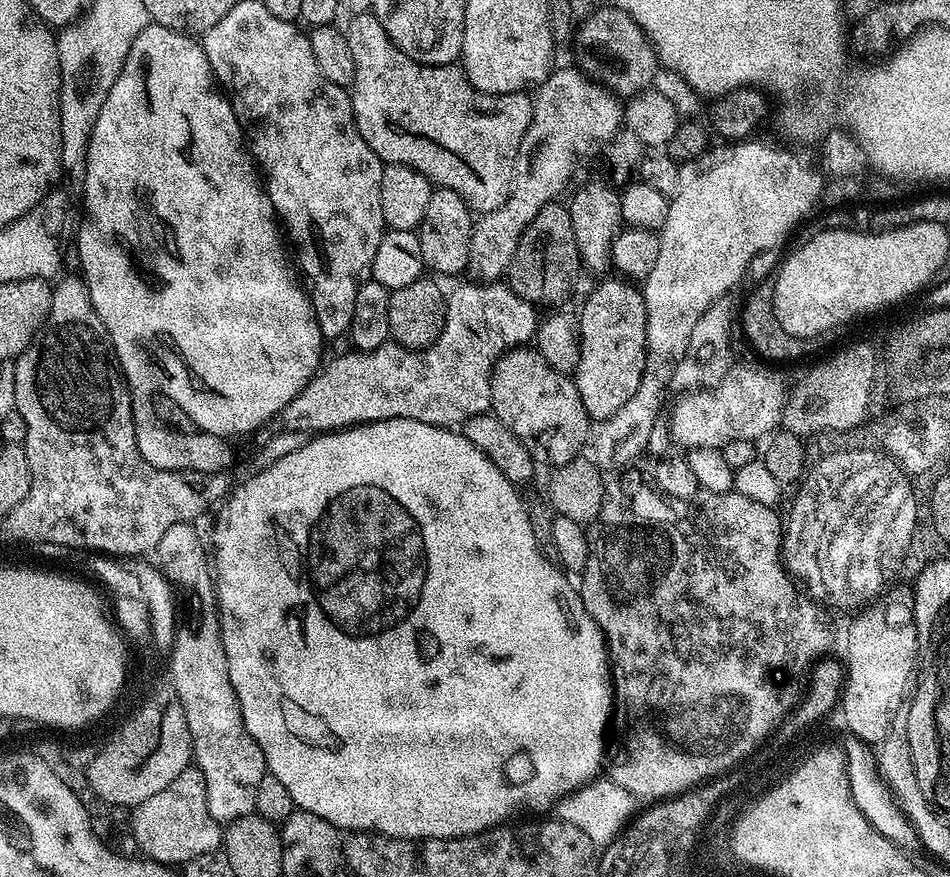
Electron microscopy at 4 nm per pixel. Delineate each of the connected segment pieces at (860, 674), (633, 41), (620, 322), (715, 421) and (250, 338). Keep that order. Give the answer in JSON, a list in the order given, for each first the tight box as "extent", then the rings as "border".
[{"extent":[842,586,916,746],"border":[[[893,586],[871,606],[865,607],[848,632],[848,664],[846,660],[846,683],[842,689],[844,724],[851,735],[869,746],[879,746],[892,729],[892,720],[901,711],[909,691],[908,679],[913,679],[912,667],[916,664],[916,623],[914,622],[913,589],[908,586]]]},{"extent":[574,6,658,98],"border":[[[605,6],[589,14],[584,25],[579,25],[574,38],[575,47],[580,47],[583,71],[591,74],[601,84],[611,89],[620,98],[631,98],[637,92],[653,87],[658,69],[658,57],[646,33],[620,8]]]},{"extent":[574,278,646,421],"border":[[[624,278],[604,280],[584,300],[578,311],[580,361],[574,373],[576,389],[593,421],[613,416],[638,390],[646,366],[646,306],[644,294],[635,283]]]},{"extent":[670,366,784,450],"border":[[[760,366],[764,368],[756,369],[756,368],[732,368],[729,367],[727,371],[723,373],[720,385],[717,386],[713,392],[692,392],[689,396],[684,396],[680,401],[677,402],[676,405],[672,408],[672,424],[670,423],[670,436],[674,441],[677,440],[678,443],[681,444],[684,450],[690,448],[701,448],[702,446],[710,446],[711,448],[723,449],[724,445],[729,444],[732,440],[751,440],[753,442],[759,441],[759,436],[763,437],[765,434],[771,433],[773,429],[777,427],[776,424],[780,420],[780,411],[784,408],[784,384],[780,381],[780,376],[776,372],[771,372],[771,367],[768,366]]]},{"extent":[76,22,326,438],"border":[[[155,22],[147,24],[138,38],[134,38],[134,46],[130,46],[130,54],[124,59],[122,74],[118,74],[118,82],[110,86],[110,94],[106,94],[106,102],[102,102],[102,114],[98,114],[98,122],[94,122],[82,179],[84,221],[76,236],[76,252],[84,271],[82,279],[88,286],[94,310],[98,318],[102,318],[112,340],[116,363],[129,389],[140,394],[152,391],[174,398],[199,431],[223,438],[252,432],[262,427],[271,416],[272,419],[279,417],[281,410],[312,381],[321,367],[320,351],[326,347],[326,341],[316,315],[312,313],[309,293],[305,285],[304,288],[300,285],[297,269],[288,265],[282,228],[268,197],[268,189],[262,183],[261,173],[246,147],[245,134],[227,95],[214,83],[212,67],[199,39]]]}]

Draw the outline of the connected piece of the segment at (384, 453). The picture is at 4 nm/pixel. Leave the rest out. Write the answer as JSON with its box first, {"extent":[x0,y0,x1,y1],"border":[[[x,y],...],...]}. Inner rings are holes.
{"extent":[210,420,614,840],"border":[[[375,420],[373,424],[361,424],[354,428],[345,428],[339,432],[329,432],[309,439],[308,443],[294,450],[294,454],[286,454],[286,458],[278,458],[278,462],[259,469],[257,476],[240,484],[228,496],[228,501],[220,508],[216,516],[216,525],[212,528],[210,548],[214,553],[214,579],[216,587],[216,610],[220,614],[220,637],[226,654],[226,666],[230,674],[230,682],[234,686],[234,694],[240,703],[242,718],[246,730],[254,738],[254,742],[262,750],[267,771],[286,790],[290,790],[290,798],[294,798],[297,809],[310,814],[318,814],[318,818],[326,818],[334,827],[341,830],[357,832],[379,832],[382,836],[401,836],[403,840],[449,840],[455,836],[473,836],[486,832],[489,828],[503,825],[515,812],[524,807],[548,808],[559,801],[561,796],[578,788],[597,775],[600,759],[604,756],[604,727],[608,724],[609,714],[614,708],[613,689],[610,687],[610,663],[608,649],[603,633],[593,623],[584,604],[580,601],[580,593],[567,575],[552,565],[539,552],[534,533],[531,529],[533,517],[528,516],[524,504],[520,501],[517,485],[511,484],[459,431],[451,428],[439,428],[426,422],[413,420]]]}

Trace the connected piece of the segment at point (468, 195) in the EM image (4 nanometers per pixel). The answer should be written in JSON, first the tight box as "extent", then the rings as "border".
{"extent":[347,10,533,213],"border":[[[369,10],[347,21],[350,54],[354,54],[354,74],[350,87],[352,113],[358,134],[385,164],[410,166],[421,172],[436,188],[457,192],[473,213],[498,210],[512,192],[515,158],[523,135],[530,126],[533,97],[527,91],[490,94],[479,92],[468,81],[459,63],[420,64],[406,55],[386,34],[382,22]]]}

